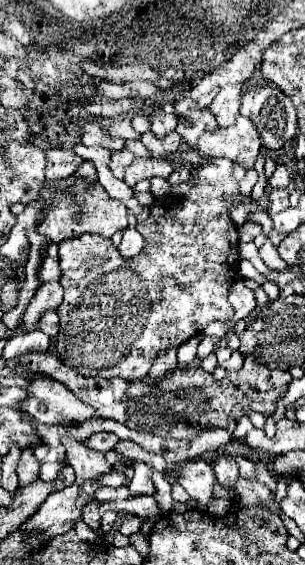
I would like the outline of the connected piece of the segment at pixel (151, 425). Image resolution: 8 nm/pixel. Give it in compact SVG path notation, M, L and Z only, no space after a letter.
M28 353L20 357L17 365L28 371L40 371L60 383L64 383L82 403L90 405L100 417L116 419L134 431L150 431L160 437L190 439L204 427L226 427L230 417L240 419L244 409L254 409L264 415L272 415L278 399L284 395L284 385L280 385L282 371L272 373L270 367L256 361L256 357L246 357L244 367L238 373L228 373L224 379L216 381L210 373L202 371L200 365L178 367L170 371L164 379L144 379L144 381L124 381L120 377L82 377L80 373L66 367L56 355L50 353Z

